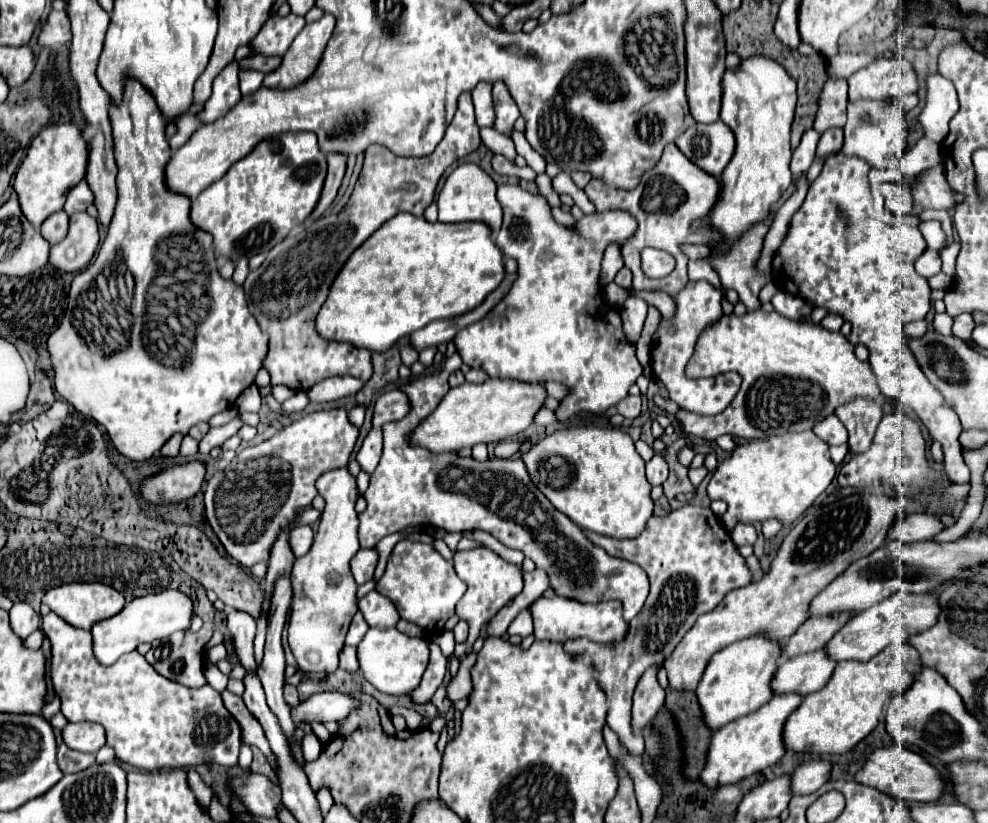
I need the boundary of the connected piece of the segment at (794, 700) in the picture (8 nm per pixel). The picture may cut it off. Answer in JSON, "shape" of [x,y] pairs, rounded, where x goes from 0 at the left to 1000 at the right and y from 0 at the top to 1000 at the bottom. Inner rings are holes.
{"shape":[[[807,843],[782,846],[778,851],[778,855],[772,855],[766,865],[752,870],[752,872],[744,875],[742,880],[736,880],[734,885],[728,885],[726,889],[722,889],[722,894],[718,899],[716,919],[714,919],[714,931],[707,940],[707,948],[716,957],[738,955],[738,953],[746,953],[752,945],[758,945],[758,943],[782,931],[795,916],[793,899],[790,899],[793,880],[797,875],[797,870],[811,855],[811,851],[813,848]]]}

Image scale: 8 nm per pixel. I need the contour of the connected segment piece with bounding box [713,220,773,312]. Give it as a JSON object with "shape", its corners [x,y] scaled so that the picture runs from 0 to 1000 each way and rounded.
{"shape":[[[778,267],[778,272],[774,270],[774,272],[762,275],[758,282],[754,282],[754,287],[750,287],[750,292],[746,292],[746,296],[744,296],[736,309],[726,311],[726,313],[722,316],[722,326],[726,328],[732,350],[742,350],[742,352],[746,352],[748,365],[756,372],[758,379],[770,374],[768,352],[772,350],[772,345],[774,345],[776,340],[780,340],[780,333],[774,333],[774,330],[766,330],[766,328],[764,328],[764,318],[766,318],[766,313],[768,313],[770,299],[772,299],[772,287],[774,287],[774,282],[778,279],[780,270],[782,270],[782,267]]]}

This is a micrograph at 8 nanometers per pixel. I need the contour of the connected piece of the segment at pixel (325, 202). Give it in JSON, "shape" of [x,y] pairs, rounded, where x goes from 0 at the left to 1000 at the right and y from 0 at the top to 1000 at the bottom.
{"shape":[[[333,187],[331,190],[331,216],[329,216],[329,224],[327,224],[327,233],[325,233],[325,243],[321,245],[321,253],[315,258],[315,267],[323,265],[333,250],[335,245],[339,243],[341,238],[341,231],[345,226],[345,219],[347,219],[347,211],[349,211],[349,190],[347,187]]]}

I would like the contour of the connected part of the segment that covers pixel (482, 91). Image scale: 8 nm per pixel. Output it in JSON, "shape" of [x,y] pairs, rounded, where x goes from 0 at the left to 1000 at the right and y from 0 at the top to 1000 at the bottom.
{"shape":[[[485,100],[481,104],[479,114],[479,129],[485,153],[499,153],[499,122],[497,122],[497,102]]]}

